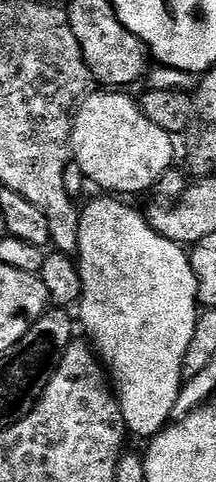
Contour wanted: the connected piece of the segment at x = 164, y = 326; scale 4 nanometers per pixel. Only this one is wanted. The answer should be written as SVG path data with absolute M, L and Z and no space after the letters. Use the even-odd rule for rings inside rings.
M104 198L108 200L92 200L88 205L83 205L80 213L80 229L78 230L78 263L80 266L80 277L82 278L82 294L78 301L78 309L80 308L80 316L78 312L78 320L84 323L87 339L94 345L95 351L98 353L109 377L114 385L116 399L120 402L122 416L126 422L129 433L133 437L145 436L151 438L157 436L168 427L172 420L171 411L174 410L174 402L177 402L181 385L186 379L184 371L184 359L186 358L186 349L190 346L190 338L194 338L194 326L198 315L198 282L196 275L192 269L192 262L189 253L185 251L181 245L170 242L166 238L162 238L158 233L148 225L147 219L143 215L140 216L128 204L123 204L120 198Z

